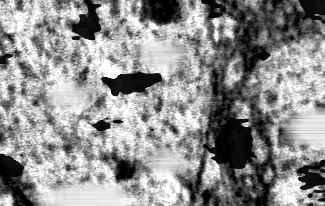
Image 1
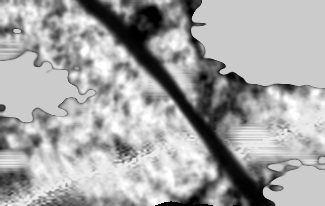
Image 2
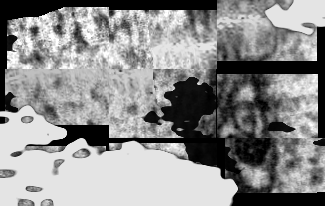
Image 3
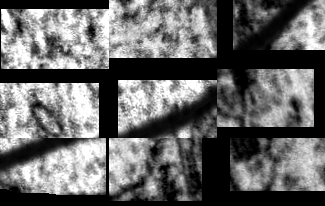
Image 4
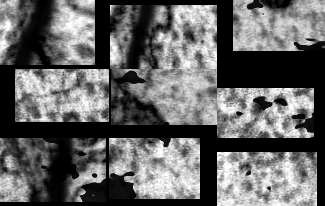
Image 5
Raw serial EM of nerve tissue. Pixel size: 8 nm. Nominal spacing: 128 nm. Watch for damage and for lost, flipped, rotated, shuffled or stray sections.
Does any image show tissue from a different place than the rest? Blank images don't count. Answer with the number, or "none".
none

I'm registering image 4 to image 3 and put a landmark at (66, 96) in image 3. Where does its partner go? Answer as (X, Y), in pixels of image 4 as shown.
(57, 131)

